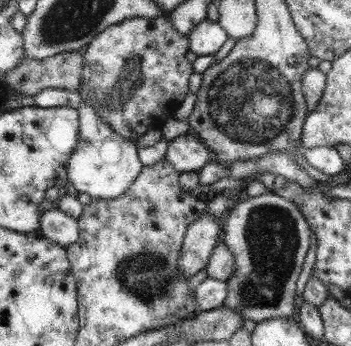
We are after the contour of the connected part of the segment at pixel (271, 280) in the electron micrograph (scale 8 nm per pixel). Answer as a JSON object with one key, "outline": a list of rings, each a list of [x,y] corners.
{"outline":[[[272,192],[237,200],[237,204],[223,215],[220,229],[223,231],[220,241],[233,257],[233,272],[225,280],[226,293],[222,307],[235,310],[244,320],[255,323],[270,318],[292,317],[295,281],[309,248],[310,233],[308,224],[297,207]]]}

